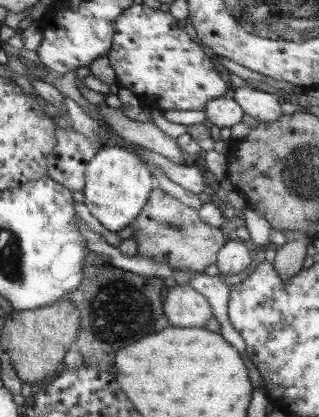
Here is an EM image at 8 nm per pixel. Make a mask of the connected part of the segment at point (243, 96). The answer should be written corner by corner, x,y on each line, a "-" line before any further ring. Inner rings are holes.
247,86
234,88
229,96
238,104
244,115
254,118
259,123
272,123
278,117
282,117
281,101
270,93

